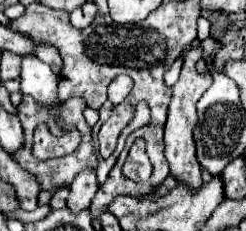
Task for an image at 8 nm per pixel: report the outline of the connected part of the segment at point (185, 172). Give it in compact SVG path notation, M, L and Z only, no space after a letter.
M195 47L195 49L191 49L191 51L185 55L183 69L181 69L181 77L179 77L179 81L173 85L173 97L171 97L171 103L169 103L169 117L167 117L167 123L165 123L165 129L163 129L165 157L167 157L167 163L169 163L169 167L171 167L171 175L175 177L177 183L185 183L185 185L191 187L193 191L195 191L197 187L201 187L201 167L199 167L199 163L197 163L195 141L193 141L193 129L195 129L195 125L197 125L195 105L197 105L197 101L201 99L201 95L207 91L207 87L213 83L211 73L199 75L197 69L195 69L195 63L197 63L201 57L203 57L201 47Z

